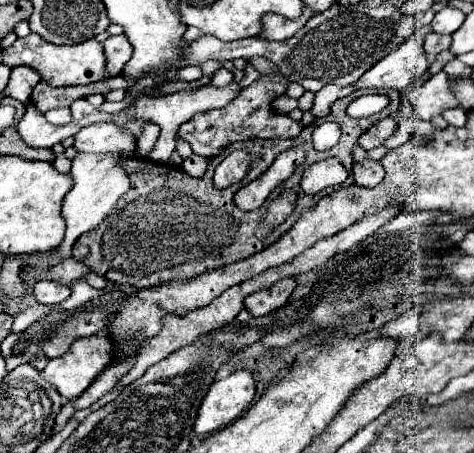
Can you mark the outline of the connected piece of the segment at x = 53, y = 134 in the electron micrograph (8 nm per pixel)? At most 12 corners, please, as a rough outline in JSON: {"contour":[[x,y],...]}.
{"contour":[[33,105],[19,121],[21,139],[49,149],[89,123],[113,121],[93,113],[77,123],[51,125]]}

